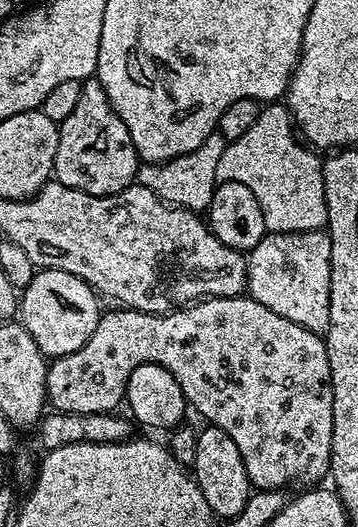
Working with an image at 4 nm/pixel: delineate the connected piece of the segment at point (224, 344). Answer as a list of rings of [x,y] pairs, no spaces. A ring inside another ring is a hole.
[[[246,294],[234,295],[233,297],[217,297],[216,299],[200,299],[194,303],[188,303],[165,315],[150,315],[144,311],[133,311],[130,309],[115,309],[119,311],[104,310],[99,317],[97,329],[93,329],[93,337],[81,345],[73,353],[63,355],[60,359],[51,359],[47,369],[47,401],[56,412],[79,413],[81,415],[92,415],[93,413],[111,413],[115,407],[124,402],[127,394],[127,382],[129,373],[137,369],[137,365],[156,363],[169,373],[181,385],[181,393],[187,398],[190,410],[196,411],[201,418],[210,426],[221,429],[233,437],[237,444],[237,450],[241,453],[241,461],[245,461],[245,469],[251,478],[252,488],[261,491],[278,491],[287,489],[290,483],[299,483],[302,479],[308,479],[308,484],[315,485],[318,479],[327,479],[331,470],[331,446],[333,445],[333,389],[331,388],[331,374],[329,373],[329,357],[327,356],[327,344],[322,334],[305,329],[297,325],[297,321],[289,321],[289,317],[280,317],[273,313],[273,309],[265,309],[256,299]]]

